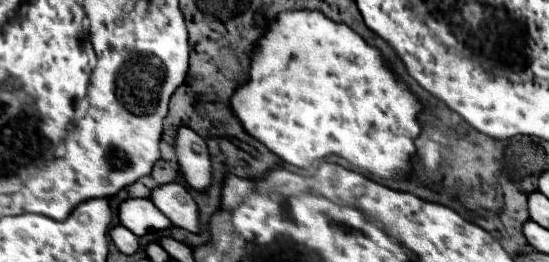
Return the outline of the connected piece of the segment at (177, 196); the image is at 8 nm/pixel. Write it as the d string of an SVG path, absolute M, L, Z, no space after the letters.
M167 183L151 193L151 201L165 213L177 227L199 233L199 207L191 193L181 183Z

